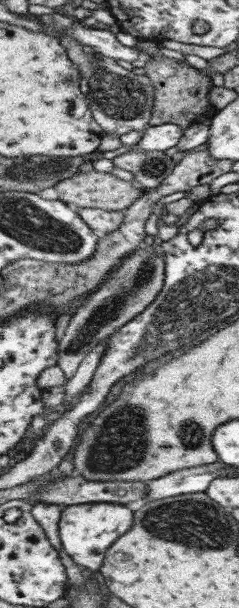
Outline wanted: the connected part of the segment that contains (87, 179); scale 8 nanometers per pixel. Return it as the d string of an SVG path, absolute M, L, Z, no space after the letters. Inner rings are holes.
M96 170L79 172L54 187L58 198L72 207L125 211L144 193L135 183Z

